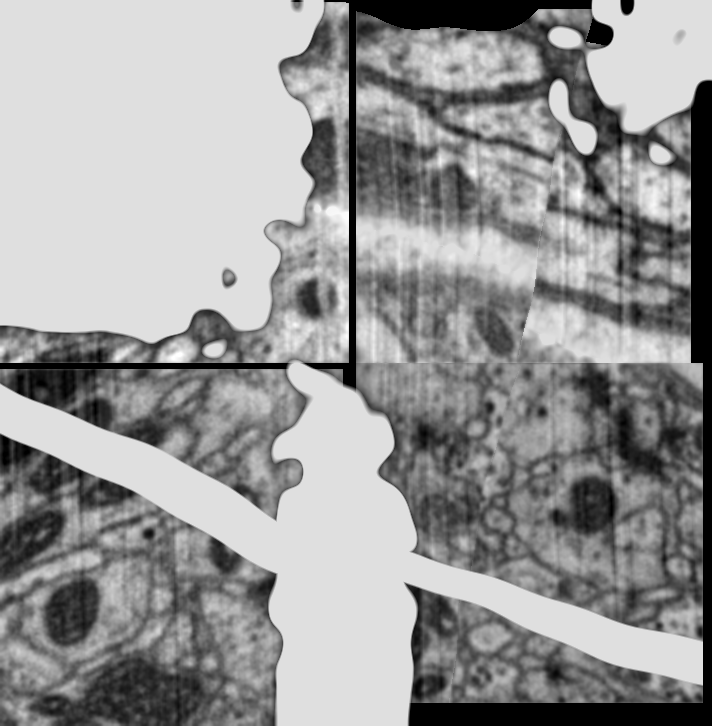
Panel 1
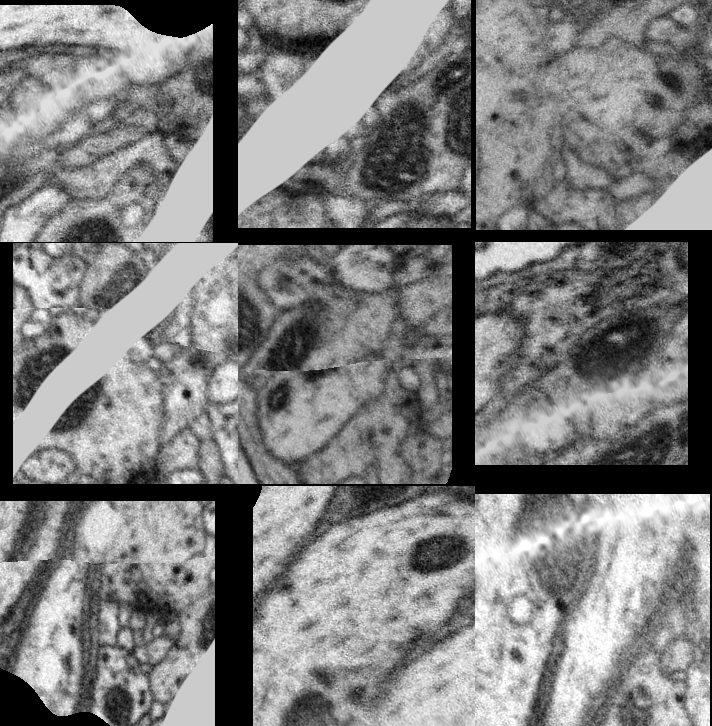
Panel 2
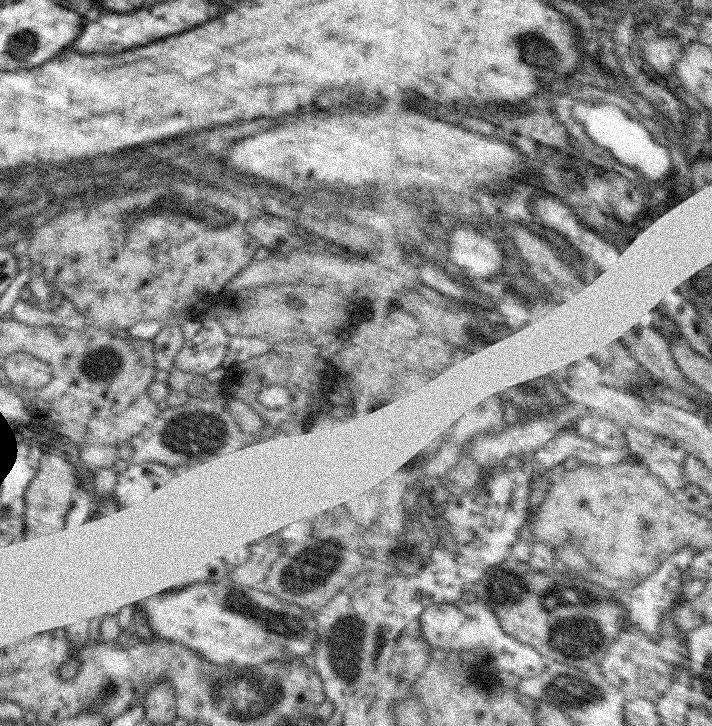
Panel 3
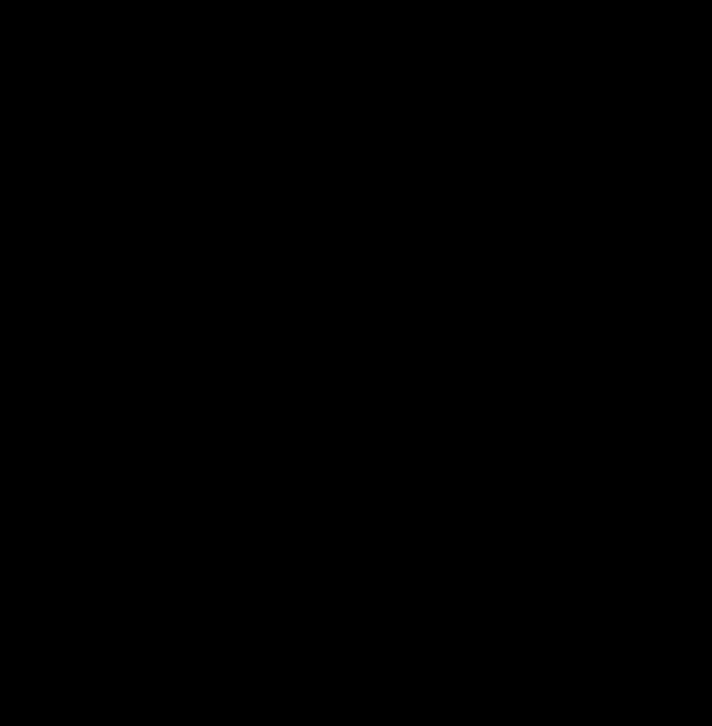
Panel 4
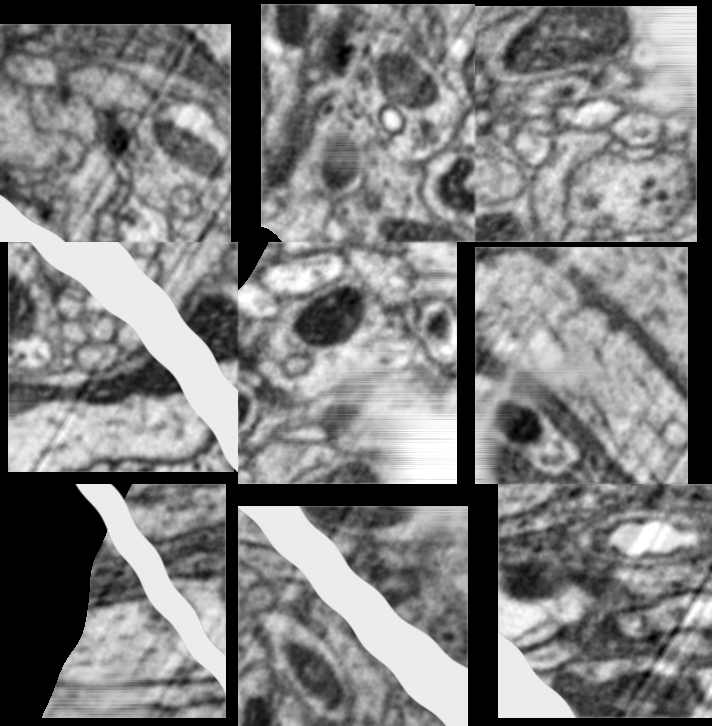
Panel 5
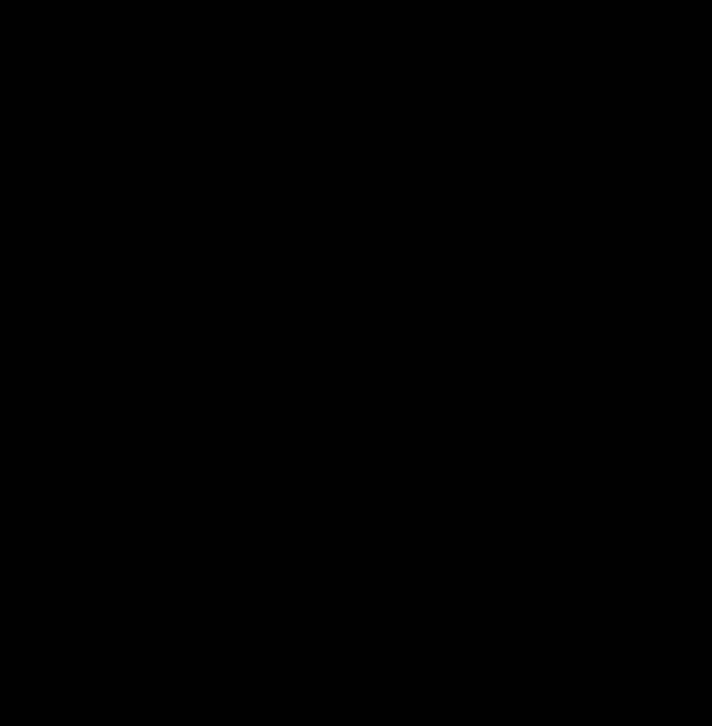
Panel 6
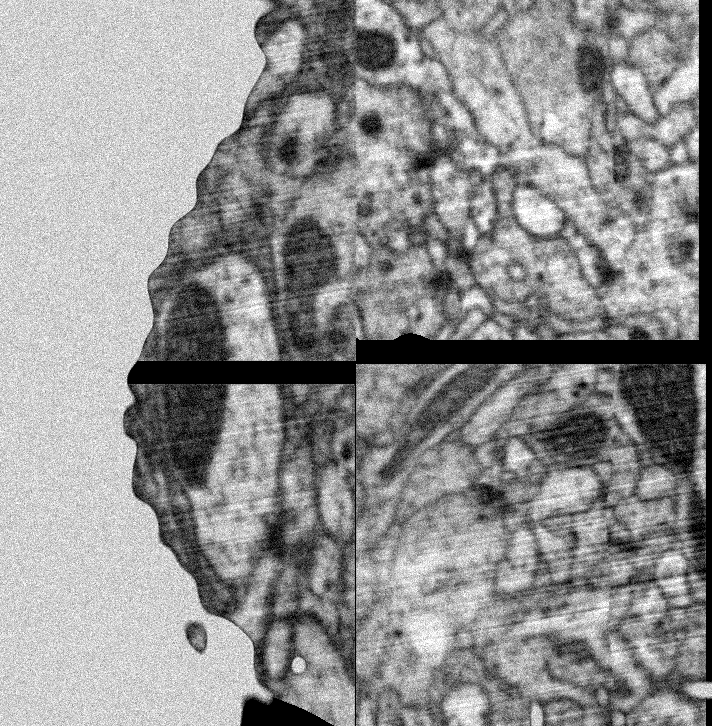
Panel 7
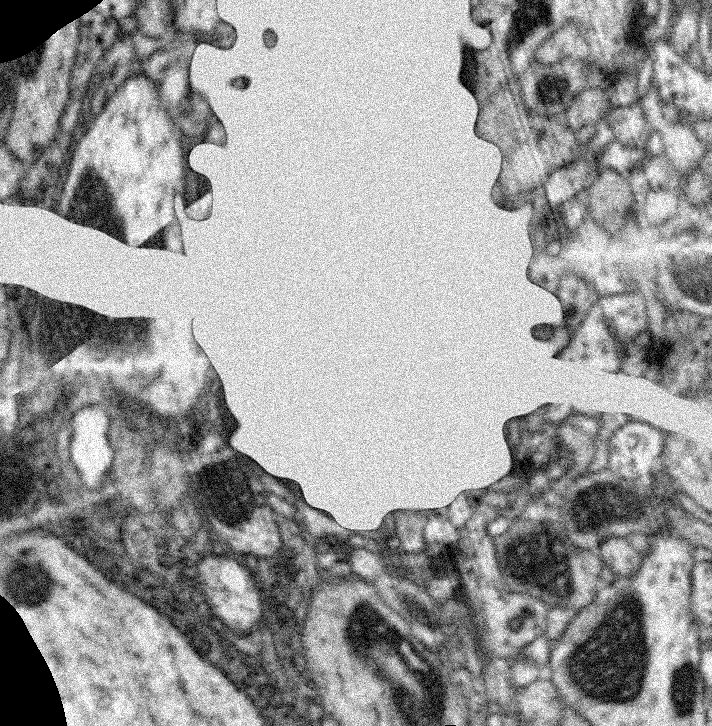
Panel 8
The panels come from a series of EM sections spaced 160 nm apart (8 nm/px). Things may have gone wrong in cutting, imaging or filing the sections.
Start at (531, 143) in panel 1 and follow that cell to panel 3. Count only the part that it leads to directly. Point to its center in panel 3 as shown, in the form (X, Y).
(115, 32)

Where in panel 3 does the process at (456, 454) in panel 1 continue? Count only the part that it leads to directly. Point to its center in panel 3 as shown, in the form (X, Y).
(204, 354)

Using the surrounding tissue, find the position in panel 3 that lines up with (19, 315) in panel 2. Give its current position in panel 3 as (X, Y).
(140, 319)

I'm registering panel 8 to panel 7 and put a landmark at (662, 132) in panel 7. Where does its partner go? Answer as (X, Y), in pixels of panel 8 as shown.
(612, 117)

